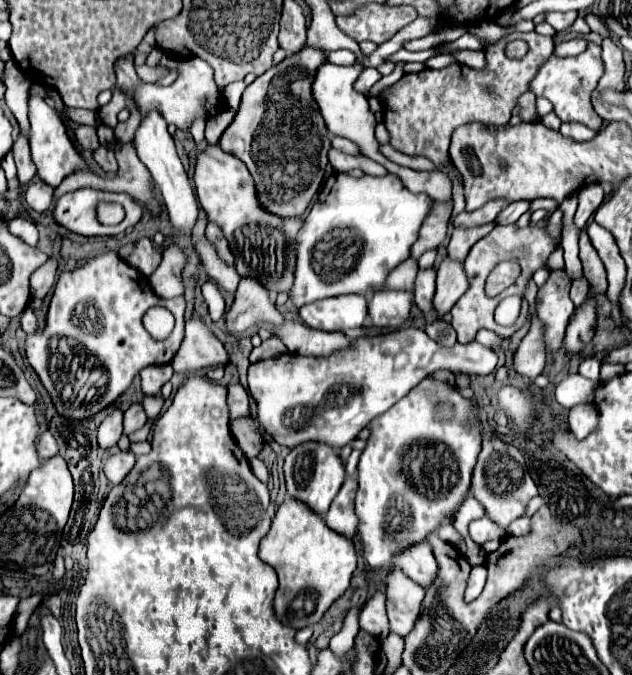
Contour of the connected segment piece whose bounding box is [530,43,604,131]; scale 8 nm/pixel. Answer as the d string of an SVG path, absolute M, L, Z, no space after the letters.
M590 43L588 49L576 57L550 55L548 61L544 61L538 67L538 73L530 81L530 91L536 97L546 97L554 105L554 113L562 119L562 123L582 123L582 125L598 131L602 121L600 121L600 115L596 115L592 109L590 95L592 95L594 87L598 85L598 79L602 77L602 73L604 73L604 67L602 67L602 59L600 59L600 47Z

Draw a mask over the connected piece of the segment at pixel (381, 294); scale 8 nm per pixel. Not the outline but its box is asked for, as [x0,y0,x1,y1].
[368,291,412,327]

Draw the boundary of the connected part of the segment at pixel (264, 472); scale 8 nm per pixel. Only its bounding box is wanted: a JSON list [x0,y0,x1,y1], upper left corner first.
[250,457,270,483]

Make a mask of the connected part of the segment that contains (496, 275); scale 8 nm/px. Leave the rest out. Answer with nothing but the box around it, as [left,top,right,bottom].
[486,263,520,297]

